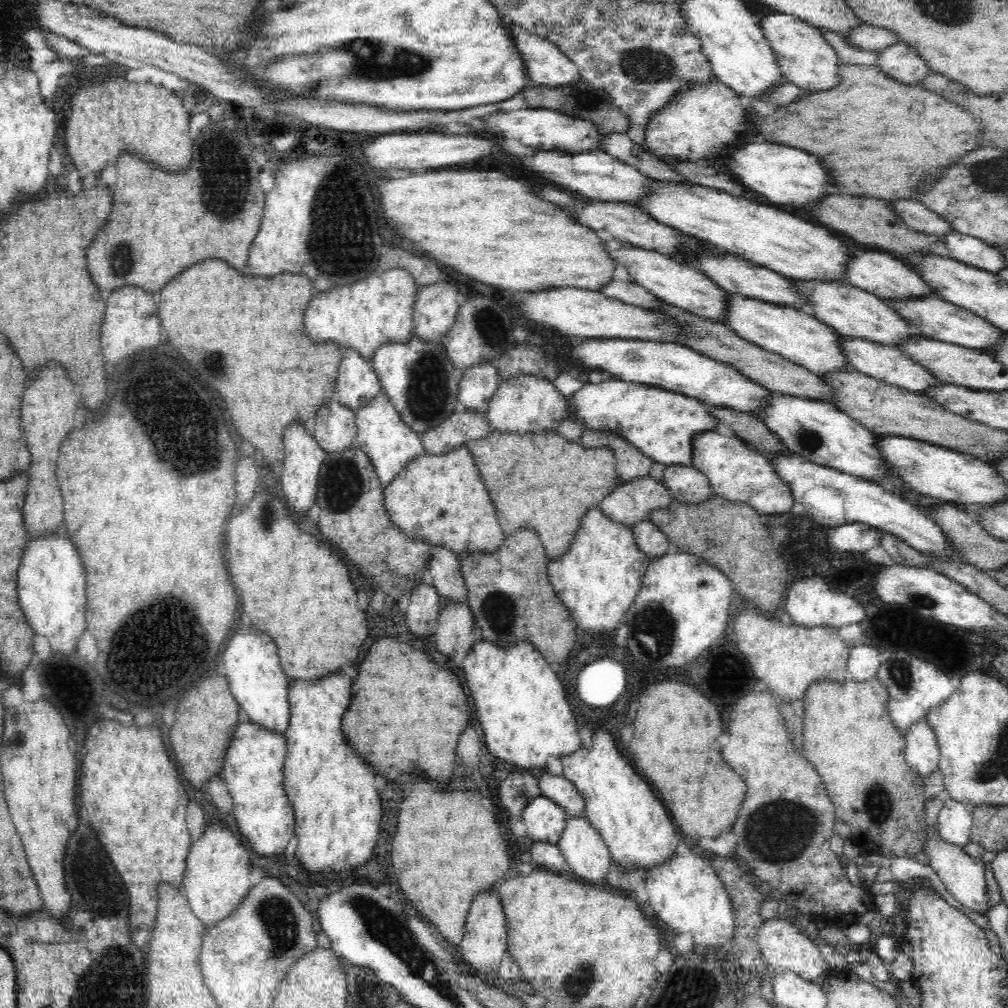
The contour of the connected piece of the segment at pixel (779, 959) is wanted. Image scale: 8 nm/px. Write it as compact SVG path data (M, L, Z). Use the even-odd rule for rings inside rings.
M778 917L764 921L757 932L758 949L761 950L761 957L771 966L775 973L782 971L794 971L808 982L820 982L822 974L828 970L826 962L820 955L819 945L814 945L812 940L802 936L792 924L786 920L778 920Z

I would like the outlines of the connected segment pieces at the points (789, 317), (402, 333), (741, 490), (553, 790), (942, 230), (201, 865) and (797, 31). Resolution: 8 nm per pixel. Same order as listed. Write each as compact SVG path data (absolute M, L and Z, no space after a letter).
M727 292L725 316L724 324L730 325L740 339L767 352L778 354L781 358L802 366L816 375L830 374L831 371L836 373L849 366L842 347L839 346L837 333L807 311Z
M402 268L388 269L380 274L372 274L364 280L350 283L349 285L336 286L334 289L323 293L314 292L310 306L306 310L304 322L306 330L310 330L308 338L314 344L333 342L343 350L358 350L367 362L371 363L375 350L387 343L407 343L413 338L413 312L417 299L417 288L414 277Z
M712 430L697 433L690 443L693 446L690 465L706 476L713 494L726 498L726 501L746 503L760 514L770 515L790 510L793 501L790 486L779 478L774 466L758 450L750 449L742 439Z
M544 774L539 778L539 787L543 794L552 799L558 807L562 807L570 817L585 816L584 797L576 790L573 782L566 777Z
M916 199L887 200L888 206L893 210L894 214L898 214L898 218L906 222L910 229L918 230L920 233L927 235L946 234L952 232L952 225L944 219L936 215L936 213L926 209L926 206L916 201Z
M210 824L202 833L202 838L191 846L186 866L182 892L190 910L205 929L229 917L252 888L248 878L251 868L248 850L236 842L228 826Z
M778 12L757 19L757 22L774 52L774 58L777 58L782 80L811 92L828 90L838 85L838 51L826 42L816 27L801 18Z

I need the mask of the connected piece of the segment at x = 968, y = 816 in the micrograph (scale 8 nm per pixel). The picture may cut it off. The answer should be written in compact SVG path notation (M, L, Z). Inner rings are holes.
M946 797L938 818L937 833L947 843L964 849L969 844L973 814L968 806Z

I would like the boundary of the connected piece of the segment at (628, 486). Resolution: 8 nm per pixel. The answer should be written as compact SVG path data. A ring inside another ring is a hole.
M639 478L620 484L605 499L602 499L598 506L602 513L612 521L632 528L636 523L648 520L652 511L665 509L671 501L670 491L666 489L663 481L656 481L654 478Z

